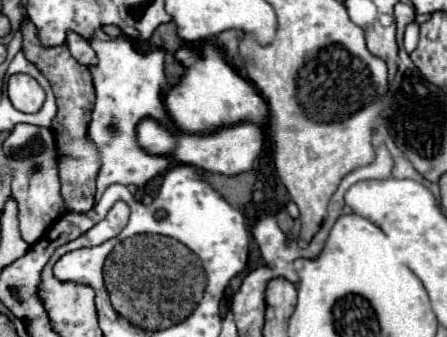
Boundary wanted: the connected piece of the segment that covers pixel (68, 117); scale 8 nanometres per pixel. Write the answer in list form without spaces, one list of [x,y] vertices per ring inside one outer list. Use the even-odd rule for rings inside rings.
[[[23,19],[23,53],[25,57],[37,65],[37,69],[49,79],[53,95],[57,99],[57,117],[53,121],[53,133],[57,133],[57,151],[59,151],[59,179],[61,179],[61,193],[69,207],[69,211],[85,213],[93,207],[95,201],[95,177],[99,173],[101,161],[95,145],[87,137],[87,123],[91,121],[91,109],[95,105],[93,95],[93,77],[89,67],[79,65],[67,45],[45,49],[39,43],[37,29],[29,19]]]

